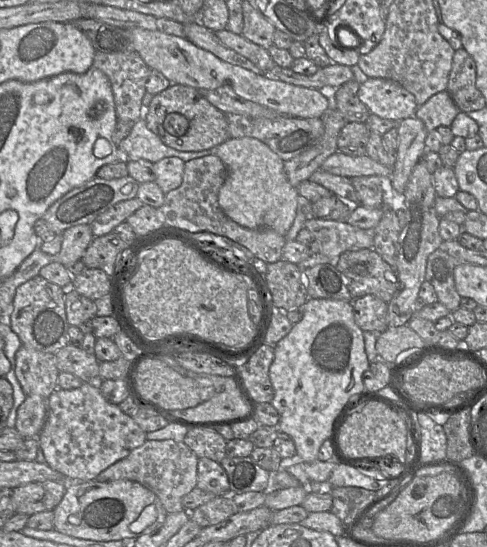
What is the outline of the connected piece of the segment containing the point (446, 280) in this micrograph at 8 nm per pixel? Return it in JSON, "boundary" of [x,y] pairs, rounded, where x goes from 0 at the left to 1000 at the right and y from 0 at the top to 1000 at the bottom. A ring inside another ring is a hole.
{"boundary":[[[899,453],[877,473],[873,512],[895,534],[899,552],[924,570],[945,561],[949,543],[940,537],[932,516],[936,475],[918,461]]]}

